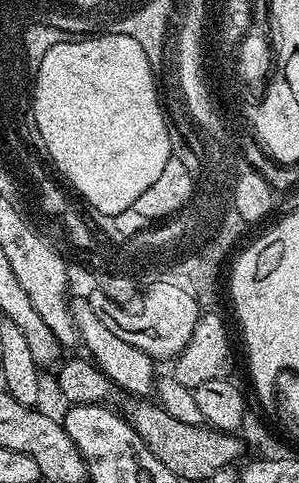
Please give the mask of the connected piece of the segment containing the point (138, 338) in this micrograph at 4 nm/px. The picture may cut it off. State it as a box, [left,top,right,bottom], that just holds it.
[88,283,200,361]

